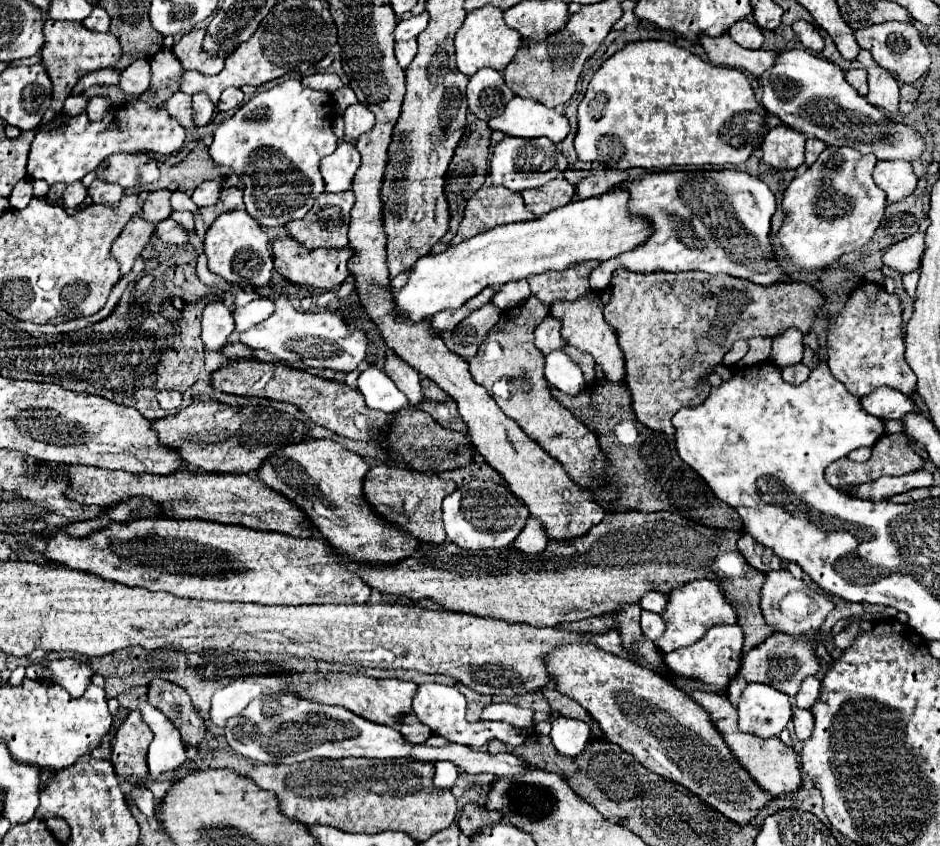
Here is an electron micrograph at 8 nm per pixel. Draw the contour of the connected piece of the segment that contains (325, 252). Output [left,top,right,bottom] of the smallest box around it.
[273,237,351,291]

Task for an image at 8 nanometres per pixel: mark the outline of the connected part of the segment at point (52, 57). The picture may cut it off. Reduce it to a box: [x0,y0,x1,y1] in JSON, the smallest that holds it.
[41,19,121,123]

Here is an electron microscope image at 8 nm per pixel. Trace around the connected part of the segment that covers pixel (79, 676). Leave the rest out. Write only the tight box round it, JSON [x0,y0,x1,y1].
[27,659,93,697]

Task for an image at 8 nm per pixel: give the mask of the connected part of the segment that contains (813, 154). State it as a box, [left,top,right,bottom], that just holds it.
[805,139,825,167]

